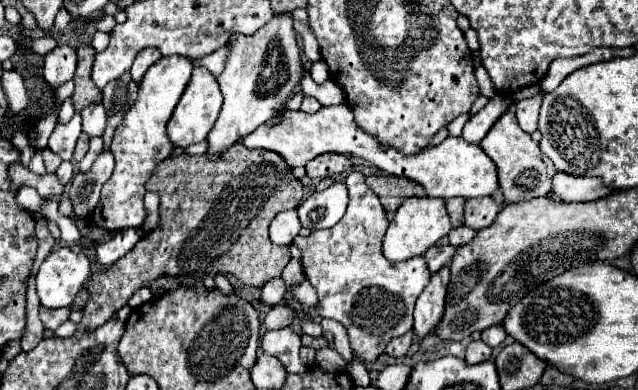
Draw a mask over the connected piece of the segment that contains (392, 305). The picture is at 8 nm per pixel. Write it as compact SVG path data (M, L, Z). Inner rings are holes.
M351 172L345 180L347 190L349 190L349 208L345 216L335 224L333 228L325 232L311 232L307 238L297 236L293 244L303 252L301 264L307 280L315 286L317 296L319 296L319 314L323 318L333 318L339 320L347 334L351 348L355 356L361 362L373 362L377 356L385 350L387 342L395 336L403 336L413 328L413 306L419 294L425 290L429 284L431 272L425 264L423 256L415 256L413 260L407 262L389 262L383 252L381 252L381 240L385 236L385 230L389 226L385 210L377 198L377 194L365 184L365 176L361 172Z

